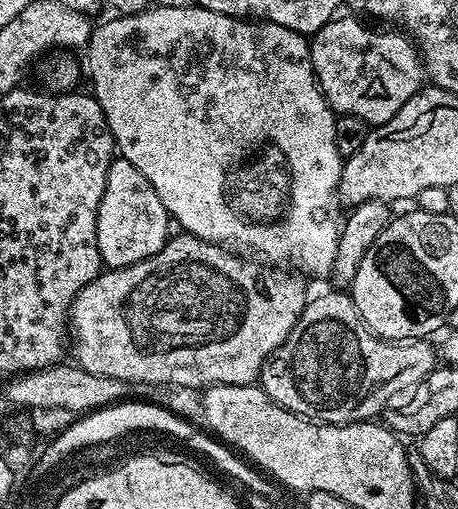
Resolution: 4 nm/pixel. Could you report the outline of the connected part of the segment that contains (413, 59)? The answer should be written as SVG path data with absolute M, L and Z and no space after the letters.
M335 16L309 38L318 86L335 114L355 117L370 127L388 123L388 119L423 88L422 58L405 32L377 33L361 25L357 16L342 16Z

